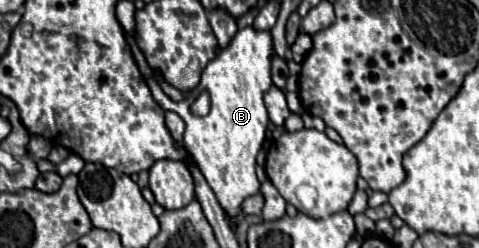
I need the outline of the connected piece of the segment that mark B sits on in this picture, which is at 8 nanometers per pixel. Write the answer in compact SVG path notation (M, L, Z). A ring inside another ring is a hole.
M253 26L239 28L237 34L231 38L231 42L221 48L221 52L207 64L203 70L203 80L191 94L185 96L181 102L173 102L153 80L153 74L149 74L149 66L145 66L145 58L141 50L137 50L134 37L125 34L131 52L141 68L141 72L147 76L147 84L151 88L151 94L155 102L163 110L171 110L179 114L185 122L185 136L183 146L193 156L195 164L199 166L201 174L205 176L207 184L215 192L221 208L229 216L241 214L239 206L241 202L259 192L259 180L255 176L255 156L261 150L261 144L265 140L265 130L269 124L267 108L263 104L263 94L273 86L271 80L271 58L273 58L273 38L269 30L255 30ZM201 92L209 92L211 98L211 110L207 116L195 116L191 112L191 104L199 98Z

